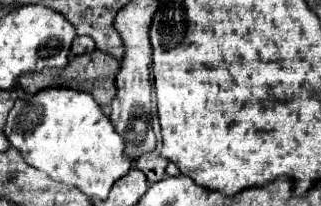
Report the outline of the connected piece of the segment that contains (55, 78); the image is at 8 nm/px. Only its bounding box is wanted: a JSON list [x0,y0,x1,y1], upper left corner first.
[19,51,119,105]

